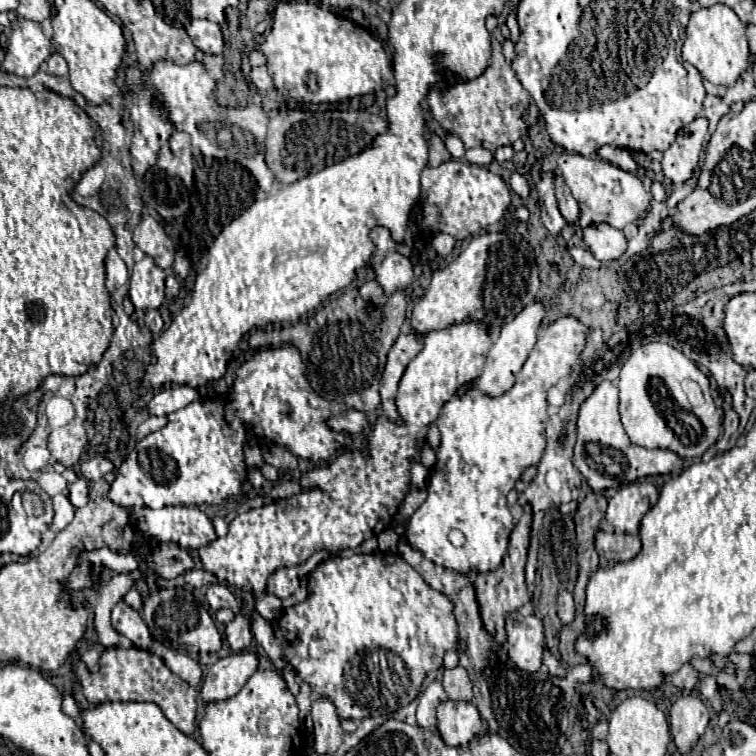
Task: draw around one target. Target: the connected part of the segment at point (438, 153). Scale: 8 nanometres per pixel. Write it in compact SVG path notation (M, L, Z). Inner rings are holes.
M431 136L429 138L429 166L437 168L437 166L441 166L441 164L445 164L449 160L451 160L451 154L445 148L443 140L439 136Z

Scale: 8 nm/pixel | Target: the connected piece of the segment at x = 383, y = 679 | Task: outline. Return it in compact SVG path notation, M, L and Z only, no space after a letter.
M389 552L353 554L349 558L337 556L337 558L331 558L331 560L319 562L307 574L307 592L311 592L311 594L303 602L299 602L297 606L289 606L289 608L281 610L281 616L277 620L273 620L273 630L275 630L275 636L277 636L279 644L283 646L285 660L293 666L293 670L301 676L301 680L311 686L311 700L313 702L321 700L321 698L331 700L335 704L337 716L341 720L345 720L345 718L363 720L363 718L369 718L369 716L389 716L389 714L397 712L399 708L407 706L419 694L425 674L443 664L443 654L447 650L457 648L457 620L453 616L453 606L451 606L449 598L439 594L437 590L431 590L431 586L425 584L421 574L415 572L407 562L403 562L403 558L399 558L399 554L389 554Z

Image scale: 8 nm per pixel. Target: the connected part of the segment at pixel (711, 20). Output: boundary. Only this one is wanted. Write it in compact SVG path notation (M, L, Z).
M715 4L711 8L699 8L691 12L687 24L687 36L681 50L683 60L693 64L701 72L701 76L711 84L723 84L723 86L733 84L741 76L741 72L745 72L749 66L745 28L747 26L737 18L737 14L725 4Z

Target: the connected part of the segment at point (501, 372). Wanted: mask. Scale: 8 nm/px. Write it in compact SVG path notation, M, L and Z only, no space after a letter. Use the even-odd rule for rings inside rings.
M535 300L531 306L523 308L513 322L509 322L507 326L501 328L501 334L499 334L497 342L491 346L489 356L487 356L487 360L485 360L483 374L481 374L481 376L477 378L477 382L475 382L479 392L497 398L497 396L505 394L505 392L515 384L515 376L521 372L521 368L523 368L523 364L525 364L529 352L531 352L533 346L535 346L535 338L537 338L537 330L539 330L539 326L541 326L543 314L545 314L543 304L541 304L539 300Z

